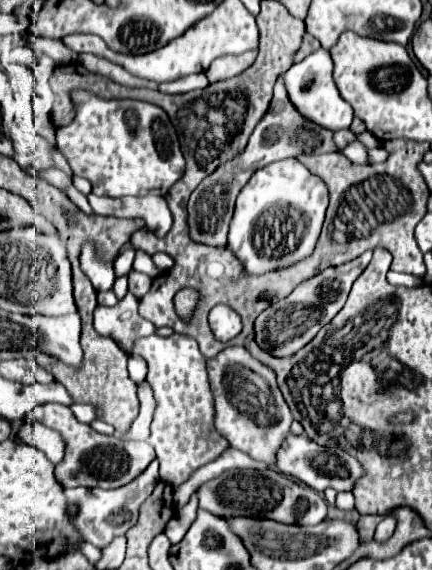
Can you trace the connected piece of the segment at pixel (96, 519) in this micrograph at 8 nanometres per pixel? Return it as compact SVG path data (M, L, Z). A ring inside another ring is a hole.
M154 459L146 471L142 475L138 475L132 483L120 487L120 489L88 489L88 487L76 487L76 489L64 489L66 501L70 505L78 507L78 513L72 517L72 525L74 529L80 533L80 537L92 545L96 545L98 549L106 547L114 537L126 533L130 527L136 525L138 521L138 513L142 503L150 497L150 493L154 491L156 483L160 481L158 477L158 461Z

